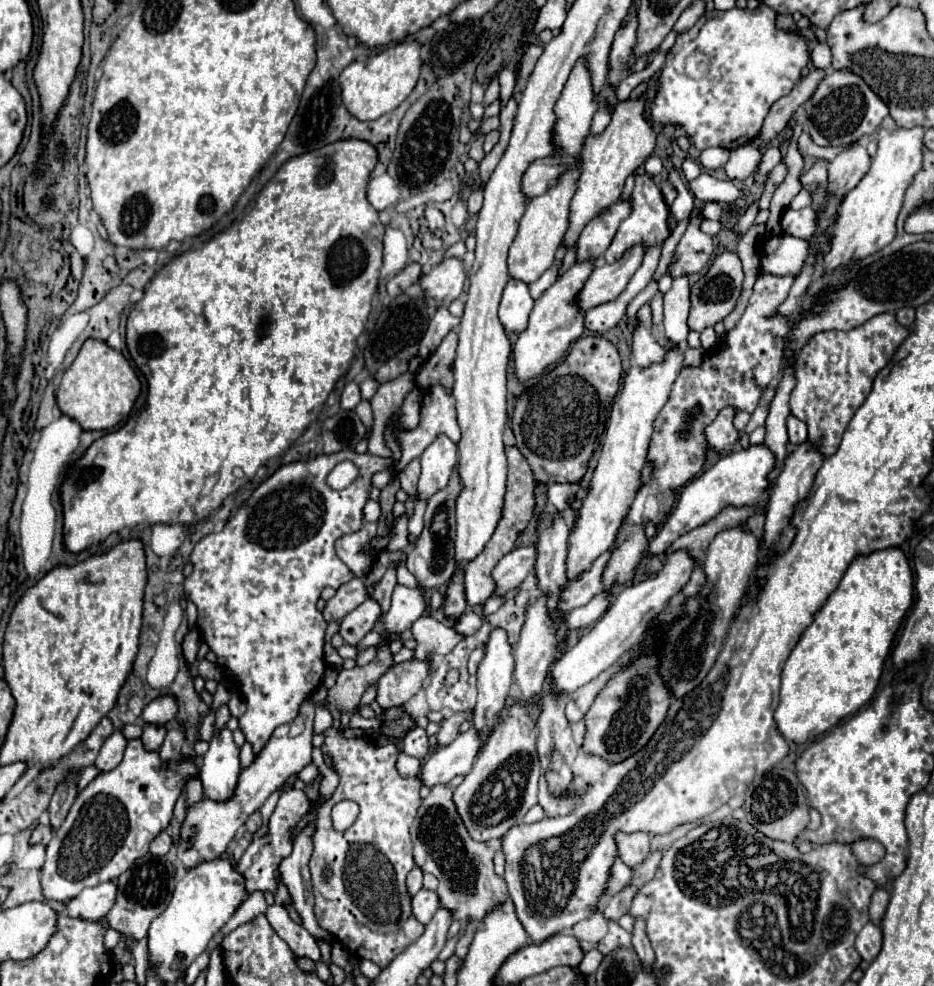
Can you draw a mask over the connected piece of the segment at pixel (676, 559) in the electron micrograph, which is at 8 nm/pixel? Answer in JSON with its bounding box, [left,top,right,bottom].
[552,550,696,694]

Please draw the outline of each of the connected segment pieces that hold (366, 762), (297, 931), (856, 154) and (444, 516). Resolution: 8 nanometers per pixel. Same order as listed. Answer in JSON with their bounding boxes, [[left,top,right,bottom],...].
[[294,728,424,968],[266,906,320,962],[828,142,870,198],[406,470,460,590]]

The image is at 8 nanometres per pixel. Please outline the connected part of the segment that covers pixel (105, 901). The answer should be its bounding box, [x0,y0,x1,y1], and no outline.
[66,882,118,920]

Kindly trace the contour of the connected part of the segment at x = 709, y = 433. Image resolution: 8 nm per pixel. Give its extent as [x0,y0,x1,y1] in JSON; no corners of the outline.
[706,408,740,452]

